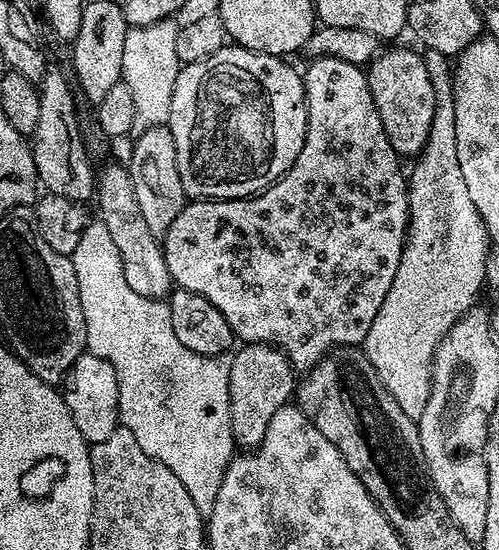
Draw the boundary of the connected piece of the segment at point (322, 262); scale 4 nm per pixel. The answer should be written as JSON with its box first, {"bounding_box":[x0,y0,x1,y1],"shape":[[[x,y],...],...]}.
{"bounding_box":[162,57,411,373],"shape":[[[321,57],[320,59],[310,60],[306,64],[307,71],[302,72],[303,88],[307,94],[307,132],[305,133],[305,145],[301,149],[301,153],[297,153],[297,161],[287,170],[287,174],[282,175],[278,181],[272,183],[270,187],[257,195],[248,195],[246,199],[204,199],[202,201],[191,201],[183,206],[181,213],[177,213],[177,217],[173,217],[173,225],[169,225],[169,229],[162,236],[163,256],[165,257],[165,265],[169,265],[169,273],[171,274],[172,284],[176,288],[184,291],[192,291],[201,297],[205,297],[205,301],[209,301],[213,305],[217,305],[217,309],[221,309],[221,317],[225,317],[225,321],[229,321],[229,329],[235,335],[236,340],[242,341],[244,344],[251,343],[268,343],[280,348],[288,361],[296,372],[306,373],[312,367],[318,365],[328,353],[334,352],[336,349],[345,347],[355,347],[362,344],[364,337],[369,333],[369,325],[373,325],[373,317],[377,317],[377,309],[381,309],[381,305],[385,301],[385,293],[389,293],[389,285],[393,285],[393,277],[397,277],[397,265],[401,261],[401,253],[403,252],[403,244],[407,241],[407,225],[411,218],[411,210],[409,209],[409,197],[407,196],[407,180],[405,167],[401,164],[401,157],[393,149],[393,145],[389,145],[389,137],[385,133],[385,125],[381,125],[381,117],[377,113],[377,105],[373,105],[373,93],[369,93],[369,85],[367,84],[367,73],[363,67],[357,65],[349,65],[349,61],[337,61],[337,57]]]}

